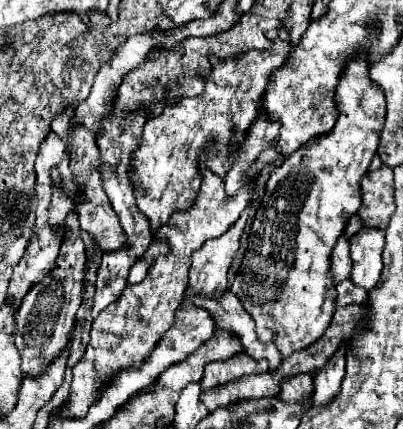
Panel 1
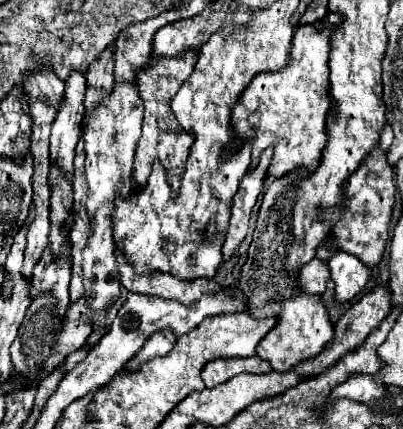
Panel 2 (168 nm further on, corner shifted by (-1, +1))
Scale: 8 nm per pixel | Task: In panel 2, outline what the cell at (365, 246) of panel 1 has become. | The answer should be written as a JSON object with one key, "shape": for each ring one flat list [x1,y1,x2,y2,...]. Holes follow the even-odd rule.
{"shape":[[341,250,329,260,329,270,333,282,337,284,335,296,339,302,351,300,373,278,371,266,365,266,357,256,345,254]]}

